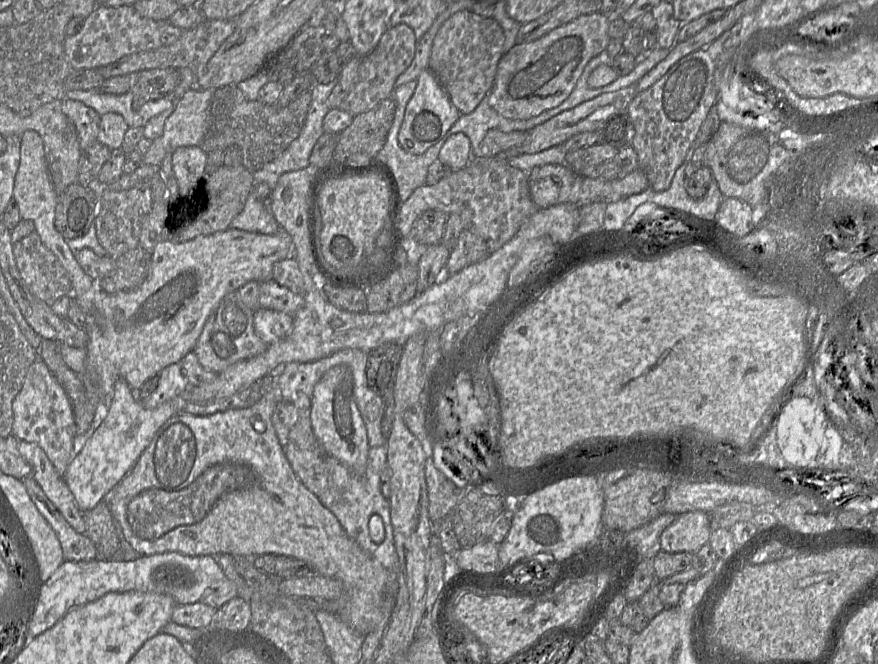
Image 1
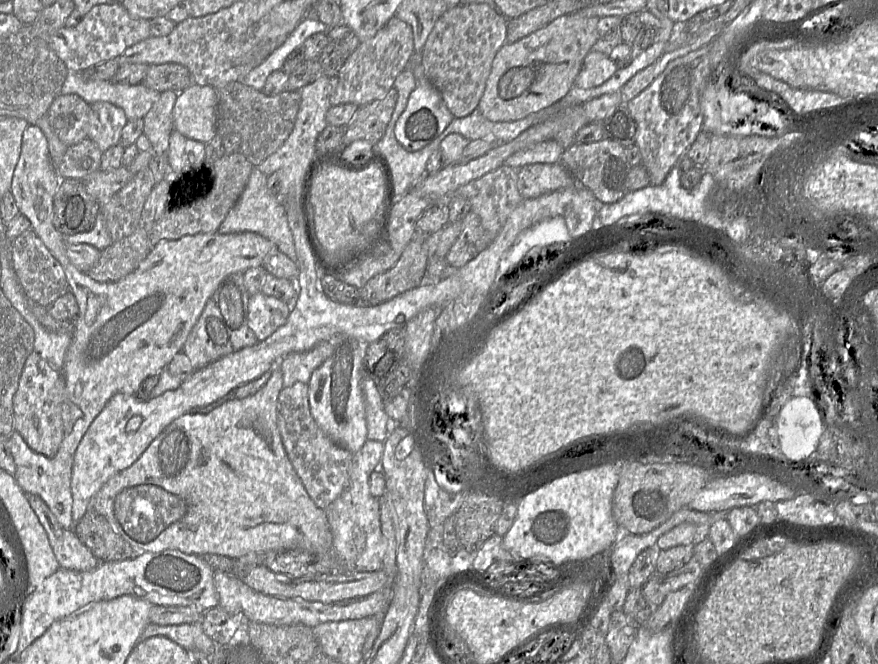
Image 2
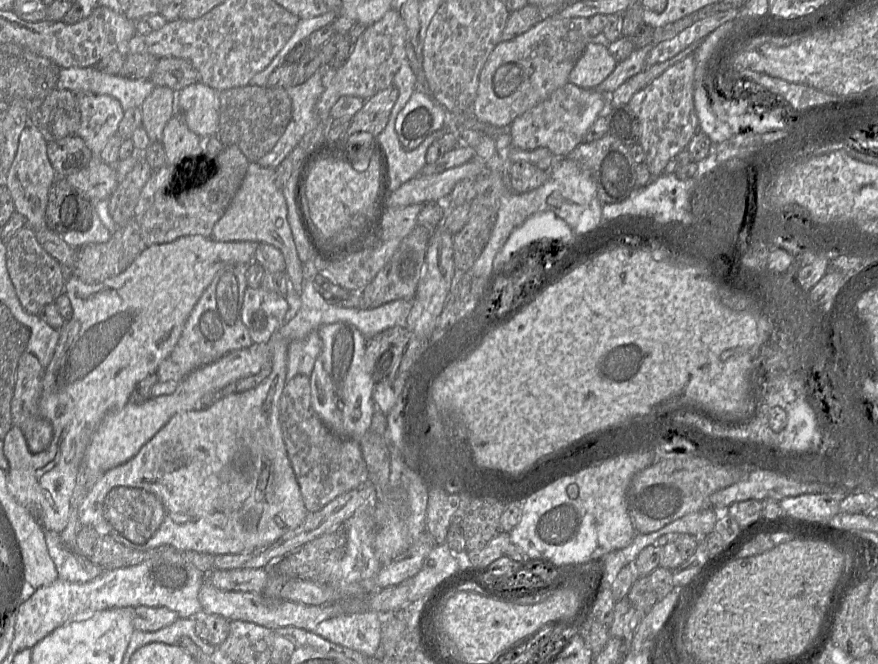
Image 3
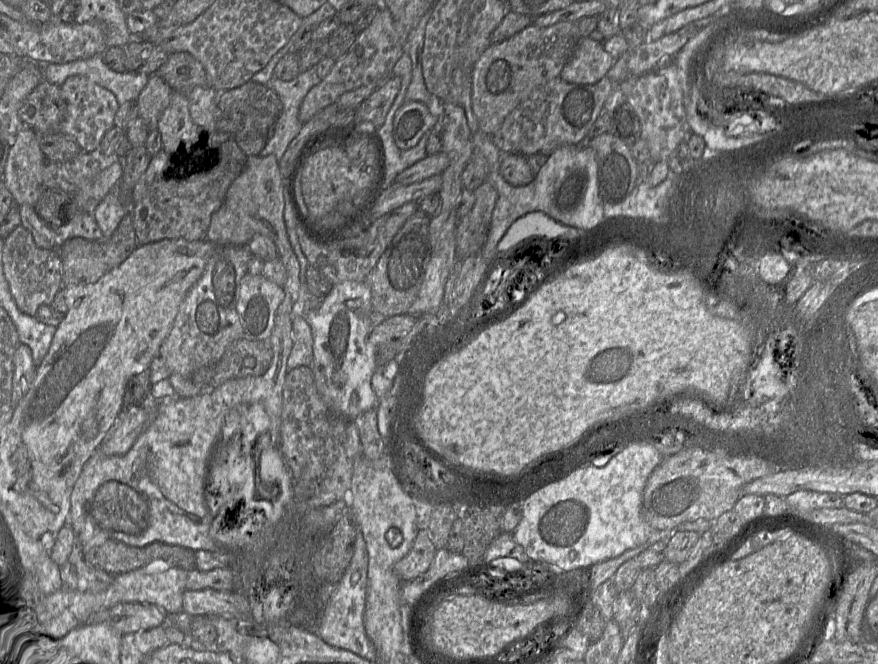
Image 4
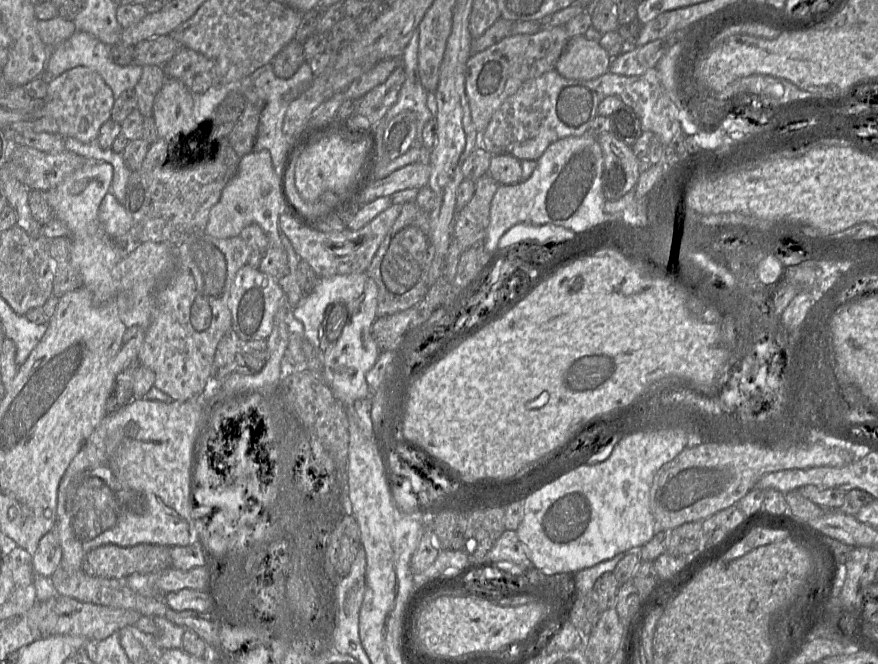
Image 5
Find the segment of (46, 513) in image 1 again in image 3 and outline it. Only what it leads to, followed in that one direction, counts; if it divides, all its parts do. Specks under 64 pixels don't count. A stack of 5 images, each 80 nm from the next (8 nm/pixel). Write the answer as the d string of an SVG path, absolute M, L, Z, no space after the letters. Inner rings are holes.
M44 530L44 536L59 579L85 583L93 580L103 572L102 567L77 553L73 546L67 546L63 542L60 533Z

